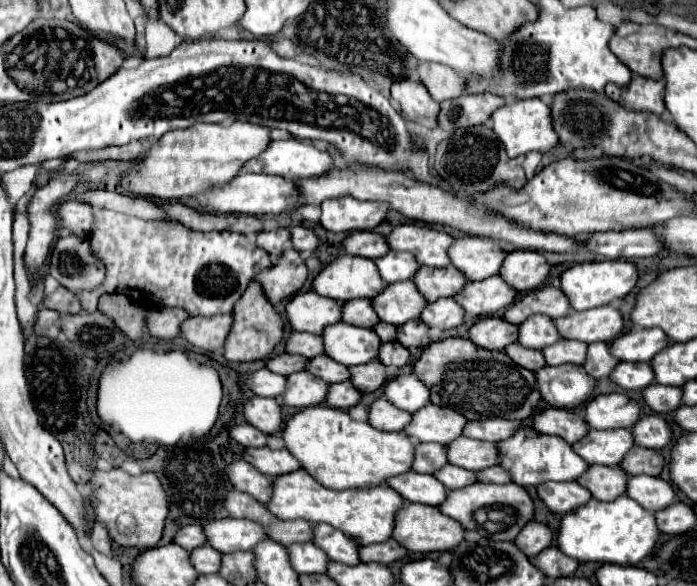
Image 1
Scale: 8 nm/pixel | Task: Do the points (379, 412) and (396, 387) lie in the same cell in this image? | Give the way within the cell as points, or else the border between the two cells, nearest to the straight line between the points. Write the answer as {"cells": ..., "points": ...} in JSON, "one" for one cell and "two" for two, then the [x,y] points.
{"cells":"two","points":[[383,396],[384,399],[387,399],[387,402],[411,414]]}

